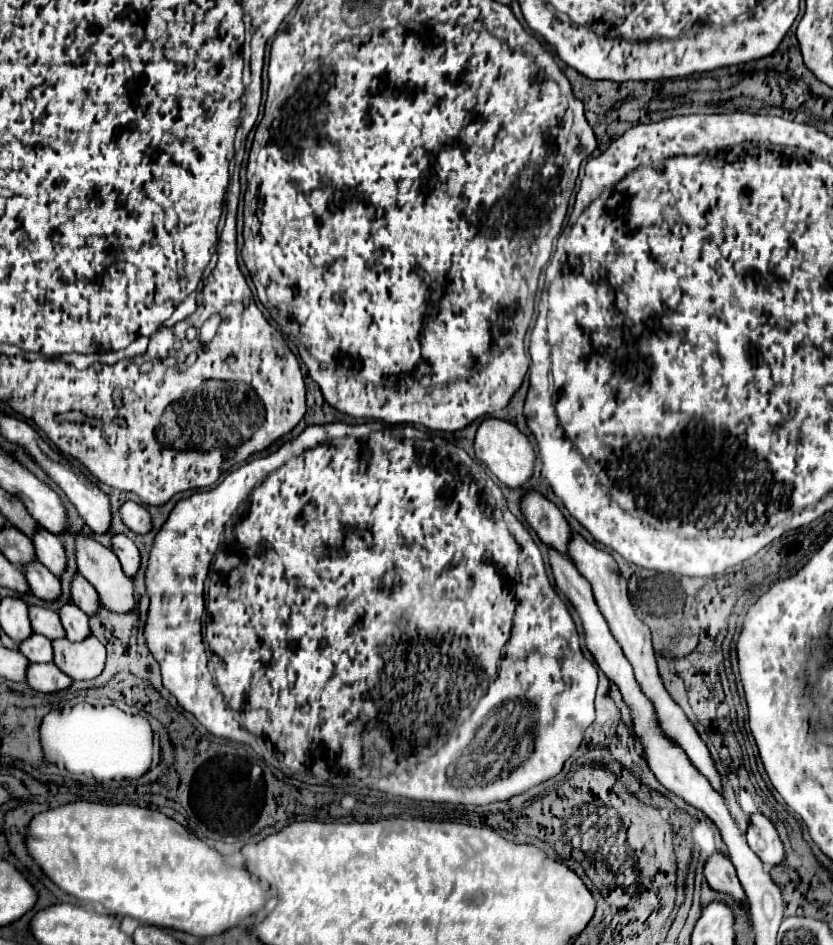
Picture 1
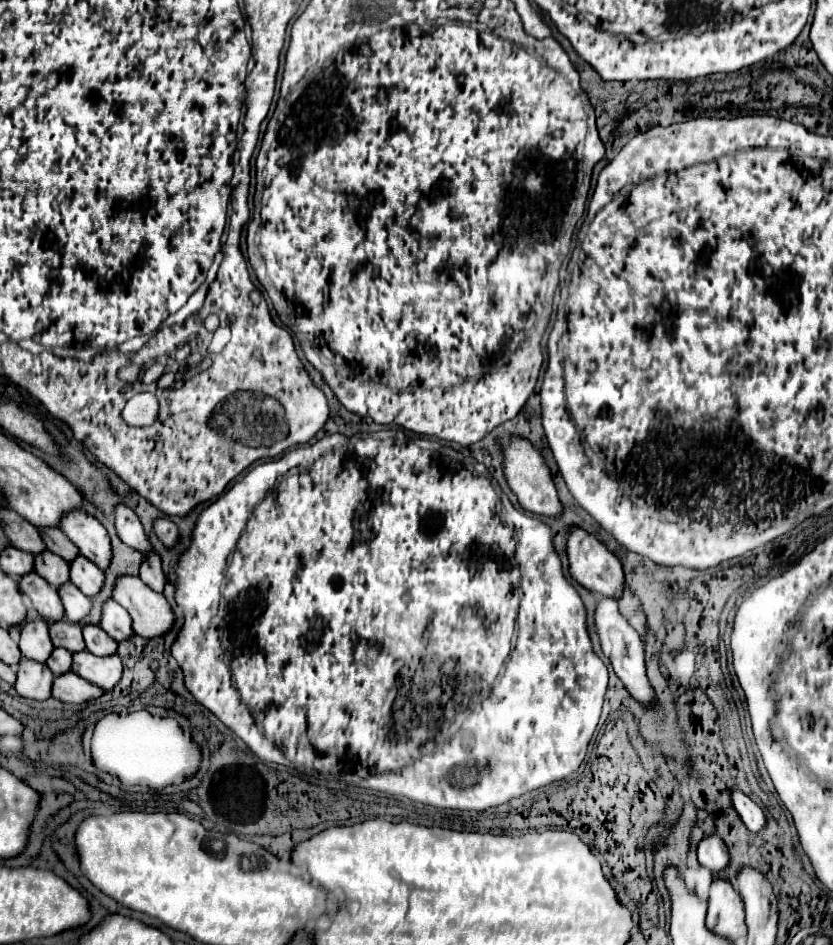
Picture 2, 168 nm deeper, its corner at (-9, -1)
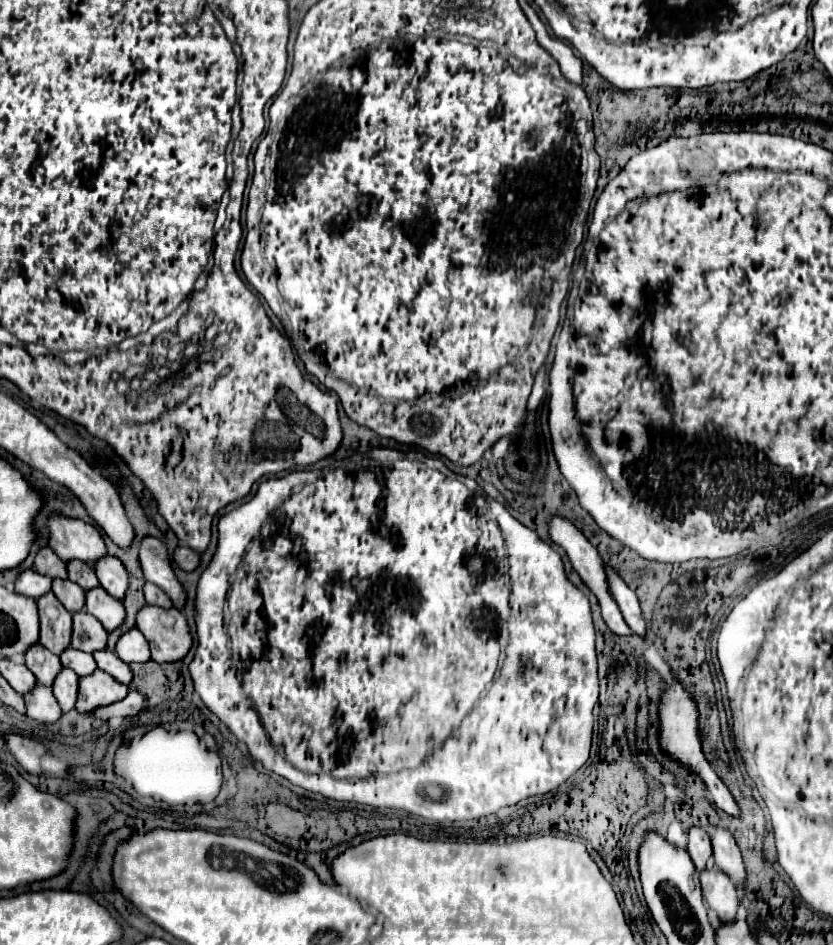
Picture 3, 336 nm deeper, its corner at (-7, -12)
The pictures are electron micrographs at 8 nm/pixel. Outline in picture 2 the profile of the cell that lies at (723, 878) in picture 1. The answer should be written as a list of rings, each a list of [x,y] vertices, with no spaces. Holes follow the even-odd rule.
[[[717,833],[705,835],[697,843],[697,859],[703,867],[709,867],[711,871],[721,871],[729,863],[729,851],[723,843],[723,839]]]

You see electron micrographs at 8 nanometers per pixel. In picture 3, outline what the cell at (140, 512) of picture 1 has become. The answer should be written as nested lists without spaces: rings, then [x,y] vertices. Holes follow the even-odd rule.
[[[177,546],[175,552],[173,552],[173,560],[177,562],[177,566],[181,570],[195,570],[199,566],[199,554],[191,548],[185,548],[185,546]]]

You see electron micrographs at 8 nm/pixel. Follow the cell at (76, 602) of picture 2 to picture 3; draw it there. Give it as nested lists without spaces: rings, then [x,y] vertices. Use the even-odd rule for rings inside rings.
[[[85,610],[75,612],[71,646],[83,652],[95,652],[95,650],[103,650],[105,644],[107,644],[107,632],[103,630],[101,622],[97,622],[97,618],[93,618]]]

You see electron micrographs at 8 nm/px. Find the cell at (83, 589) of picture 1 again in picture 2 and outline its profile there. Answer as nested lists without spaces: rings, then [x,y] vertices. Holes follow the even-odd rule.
[[[109,601],[103,605],[101,629],[107,631],[107,635],[113,637],[115,641],[123,641],[123,639],[129,639],[131,635],[135,635],[129,613],[115,601]]]

